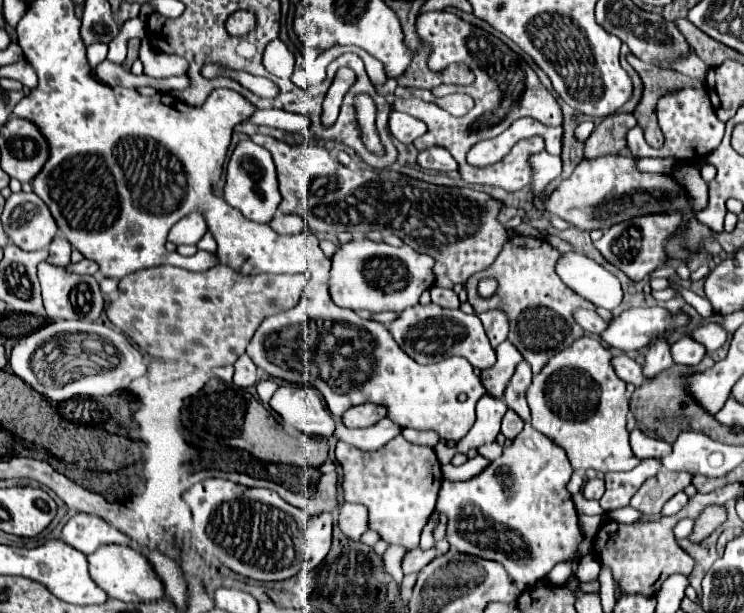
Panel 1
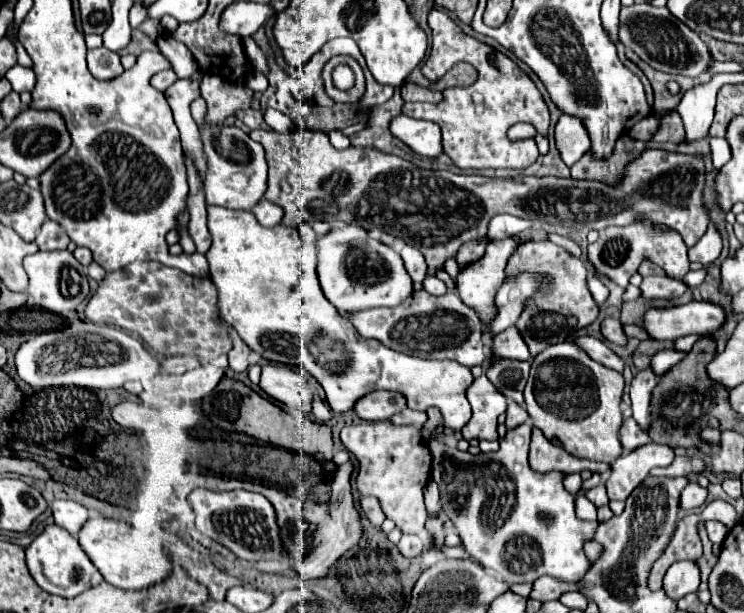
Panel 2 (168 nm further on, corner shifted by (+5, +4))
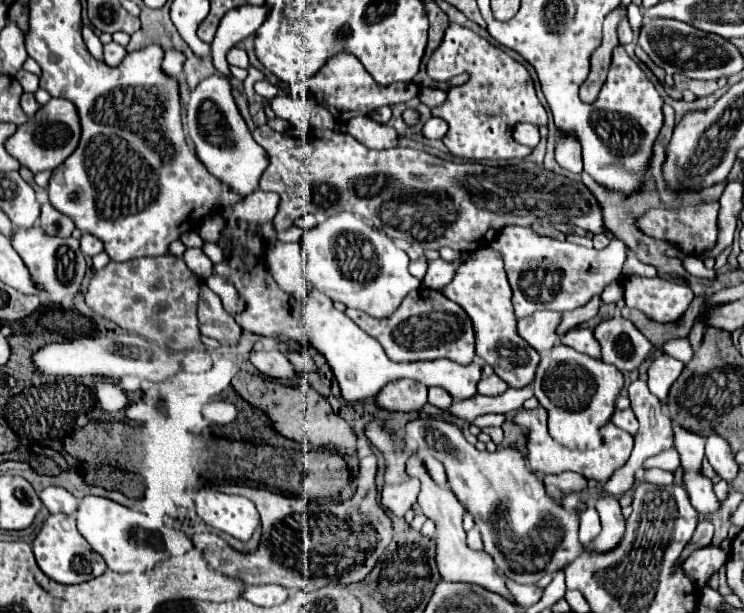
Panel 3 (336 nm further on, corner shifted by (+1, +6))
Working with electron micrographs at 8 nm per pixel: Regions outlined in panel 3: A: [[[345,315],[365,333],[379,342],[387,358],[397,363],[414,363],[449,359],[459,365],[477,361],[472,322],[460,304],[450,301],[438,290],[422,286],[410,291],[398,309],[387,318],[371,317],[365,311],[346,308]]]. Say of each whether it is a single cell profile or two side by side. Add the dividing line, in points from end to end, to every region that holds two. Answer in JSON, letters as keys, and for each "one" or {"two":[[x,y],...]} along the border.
{"A":"one"}

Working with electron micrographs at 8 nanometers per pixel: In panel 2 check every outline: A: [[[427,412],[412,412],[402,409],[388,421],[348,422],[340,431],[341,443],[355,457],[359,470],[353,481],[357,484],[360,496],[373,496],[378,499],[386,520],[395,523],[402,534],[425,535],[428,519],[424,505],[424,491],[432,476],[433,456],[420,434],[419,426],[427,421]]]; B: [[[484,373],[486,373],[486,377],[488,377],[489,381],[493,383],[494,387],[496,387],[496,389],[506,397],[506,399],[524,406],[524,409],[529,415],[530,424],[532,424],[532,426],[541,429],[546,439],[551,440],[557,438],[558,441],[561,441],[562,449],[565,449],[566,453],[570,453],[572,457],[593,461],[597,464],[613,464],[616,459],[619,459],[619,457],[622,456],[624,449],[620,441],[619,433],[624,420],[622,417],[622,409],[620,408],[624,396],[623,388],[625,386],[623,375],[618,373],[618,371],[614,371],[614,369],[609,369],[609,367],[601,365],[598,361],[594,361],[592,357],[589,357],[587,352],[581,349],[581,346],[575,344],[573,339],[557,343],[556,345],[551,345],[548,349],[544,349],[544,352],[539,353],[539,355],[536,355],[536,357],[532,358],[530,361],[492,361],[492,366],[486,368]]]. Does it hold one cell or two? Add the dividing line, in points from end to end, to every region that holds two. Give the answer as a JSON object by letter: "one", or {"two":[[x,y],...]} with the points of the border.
{"A":{"two":[[387,421],[394,425],[415,424],[418,427]]},"B":{"two":[[530,361],[529,374],[523,390],[524,405]]}}

